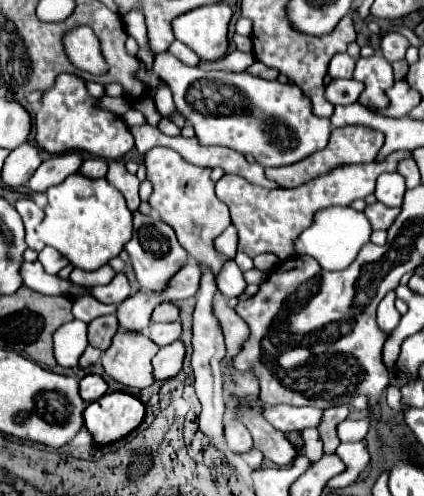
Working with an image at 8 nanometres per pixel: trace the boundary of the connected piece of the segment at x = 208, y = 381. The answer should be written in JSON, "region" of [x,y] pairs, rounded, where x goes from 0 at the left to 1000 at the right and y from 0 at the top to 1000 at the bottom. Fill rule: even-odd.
{"region":[[[469,532],[474,540],[474,581],[465,597],[465,617],[455,629],[455,714],[450,714],[450,738],[460,750],[460,786],[469,798],[469,810],[479,819],[469,835],[469,859],[479,873],[502,889],[505,883],[526,879],[526,839],[531,839],[531,802],[526,802],[526,746],[521,726],[531,722],[531,681],[521,653],[502,629],[502,597],[512,589],[507,556],[493,536]]]}

